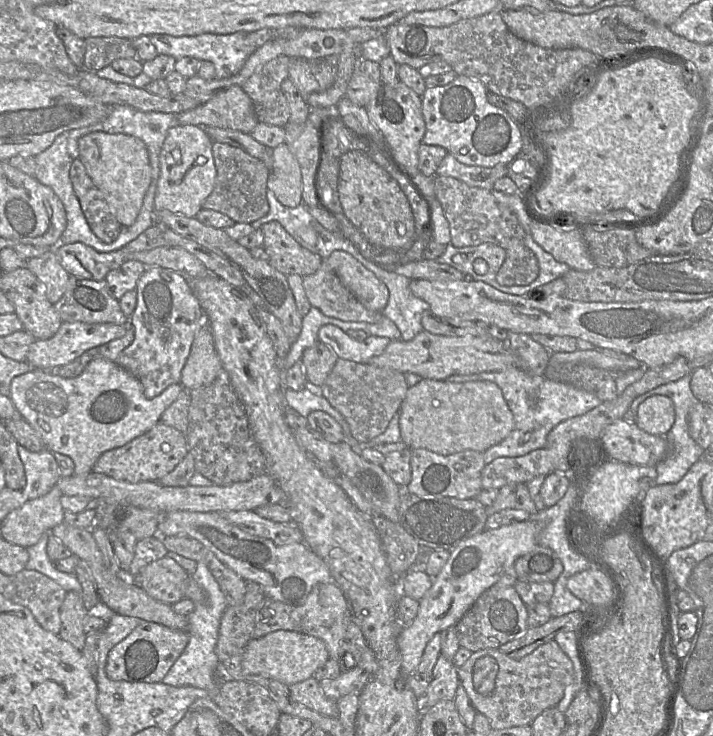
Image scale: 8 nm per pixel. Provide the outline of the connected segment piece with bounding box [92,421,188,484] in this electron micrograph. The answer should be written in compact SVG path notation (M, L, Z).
M159 421L149 431L124 446L104 452L96 461L92 472L104 474L132 484L159 481L171 472L188 453L185 433Z

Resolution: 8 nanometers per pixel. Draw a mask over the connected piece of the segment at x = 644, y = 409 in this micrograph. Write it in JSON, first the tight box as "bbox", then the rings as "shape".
{"bbox":[636,395,675,436],"shape":[[[653,395],[638,408],[636,424],[645,432],[665,436],[675,422],[675,405],[665,395]]]}

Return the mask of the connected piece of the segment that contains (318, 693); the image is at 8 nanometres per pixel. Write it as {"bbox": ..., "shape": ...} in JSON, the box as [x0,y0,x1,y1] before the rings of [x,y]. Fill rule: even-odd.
{"bbox":[288,677,338,718],"shape":[[[314,677],[288,687],[294,701],[324,716],[338,718],[337,701],[331,700],[324,695],[320,683]]]}

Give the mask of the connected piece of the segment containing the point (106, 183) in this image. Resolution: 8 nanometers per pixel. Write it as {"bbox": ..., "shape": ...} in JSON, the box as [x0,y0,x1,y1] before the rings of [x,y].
{"bbox":[78,131,151,226],"shape":[[[96,131],[78,140],[79,159],[94,185],[102,192],[111,212],[122,226],[132,225],[151,183],[151,166],[144,142],[128,134]]]}

